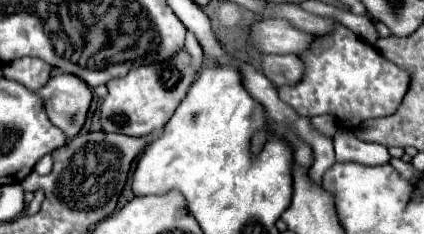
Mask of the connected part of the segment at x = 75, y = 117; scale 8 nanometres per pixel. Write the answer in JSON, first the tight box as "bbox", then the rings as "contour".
{"bbox":[41,74,93,138],"contour":[[[53,74],[41,94],[51,124],[61,128],[67,138],[79,134],[85,124],[87,110],[93,98],[91,88],[73,74]]]}

